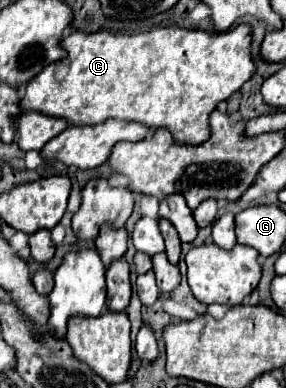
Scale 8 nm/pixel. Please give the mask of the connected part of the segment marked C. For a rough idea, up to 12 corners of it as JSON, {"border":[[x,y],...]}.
{"border":[[250,26],[62,38],[20,108],[210,138],[254,72]]}

